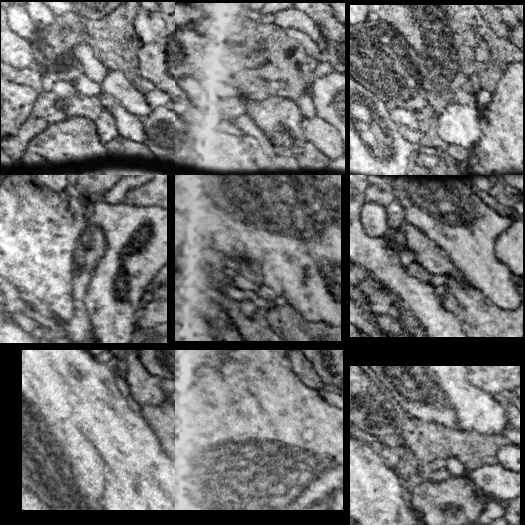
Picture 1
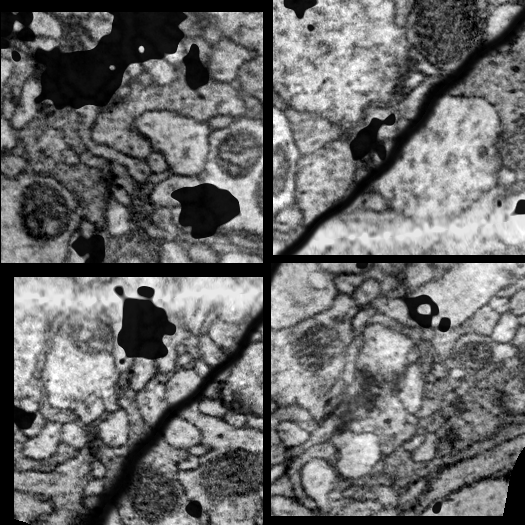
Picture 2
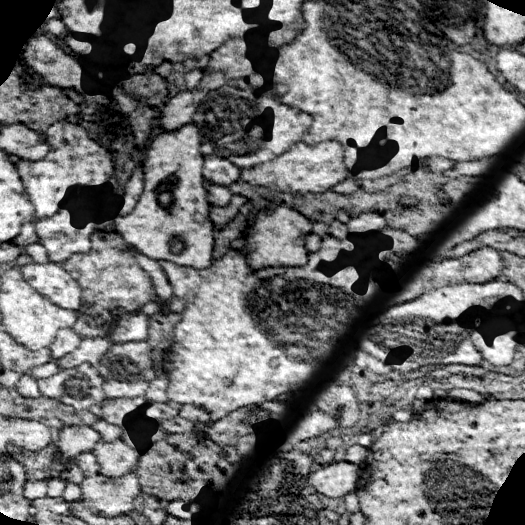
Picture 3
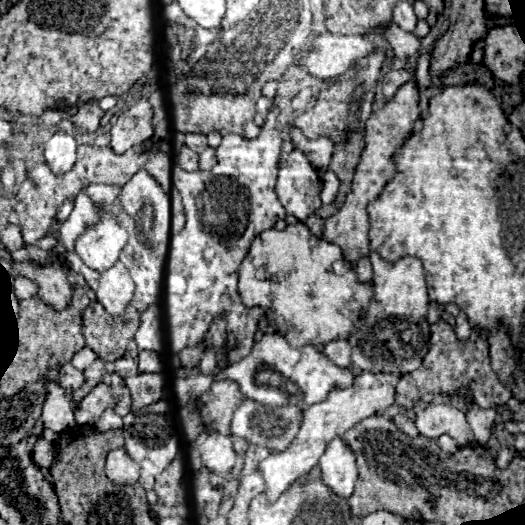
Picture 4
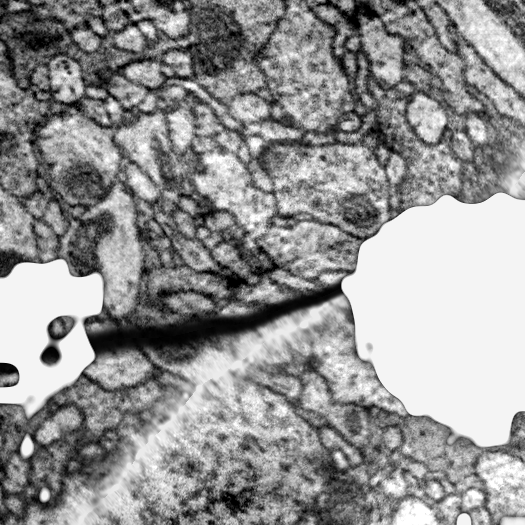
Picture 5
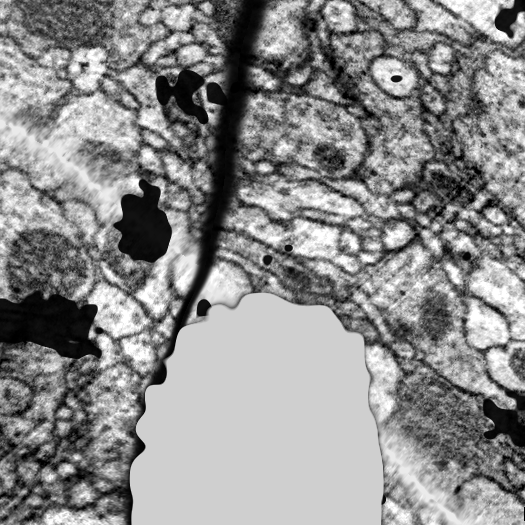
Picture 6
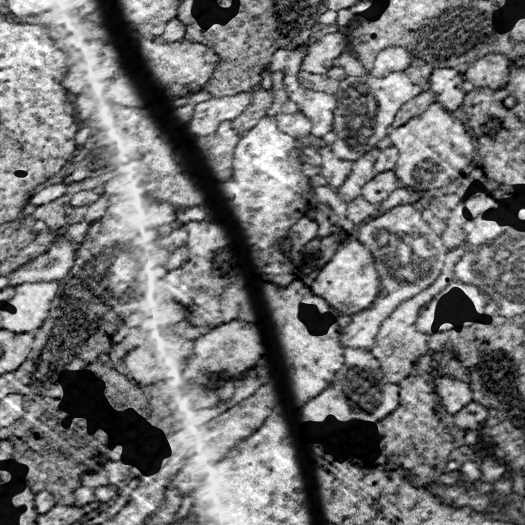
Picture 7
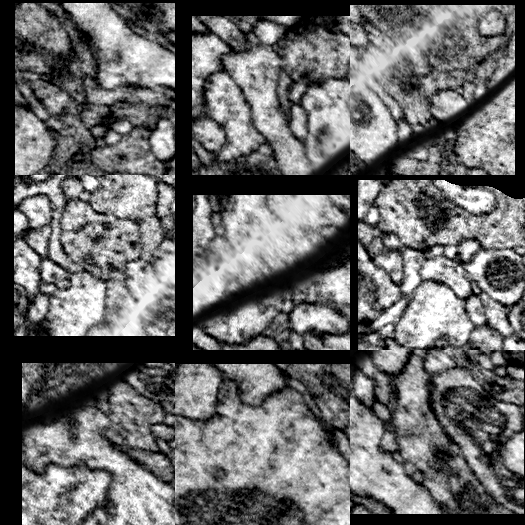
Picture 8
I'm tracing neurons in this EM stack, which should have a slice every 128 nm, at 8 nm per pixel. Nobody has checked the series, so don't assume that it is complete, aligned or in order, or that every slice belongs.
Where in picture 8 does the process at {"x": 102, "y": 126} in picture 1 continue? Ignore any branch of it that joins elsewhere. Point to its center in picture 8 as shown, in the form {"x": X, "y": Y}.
{"x": 475, "y": 309}

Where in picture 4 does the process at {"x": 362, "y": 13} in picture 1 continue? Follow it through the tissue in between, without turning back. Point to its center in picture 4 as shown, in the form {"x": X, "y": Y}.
{"x": 11, "y": 238}

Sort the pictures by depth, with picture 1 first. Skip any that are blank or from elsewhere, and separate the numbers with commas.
1, 3, 8, 4, 7, 6, 5, 2

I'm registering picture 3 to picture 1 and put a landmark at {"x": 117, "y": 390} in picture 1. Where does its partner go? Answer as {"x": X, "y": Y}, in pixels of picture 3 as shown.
{"x": 195, "y": 61}

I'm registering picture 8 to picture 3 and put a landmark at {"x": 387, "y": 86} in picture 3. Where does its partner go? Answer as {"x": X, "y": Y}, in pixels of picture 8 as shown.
{"x": 267, "y": 478}

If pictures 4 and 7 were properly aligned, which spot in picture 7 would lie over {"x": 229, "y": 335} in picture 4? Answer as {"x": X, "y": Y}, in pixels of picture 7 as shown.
{"x": 303, "y": 243}

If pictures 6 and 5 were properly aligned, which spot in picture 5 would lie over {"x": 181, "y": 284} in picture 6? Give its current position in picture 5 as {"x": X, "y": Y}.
{"x": 154, "y": 312}

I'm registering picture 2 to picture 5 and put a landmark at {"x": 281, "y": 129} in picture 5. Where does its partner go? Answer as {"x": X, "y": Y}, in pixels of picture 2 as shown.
{"x": 227, "y": 429}

